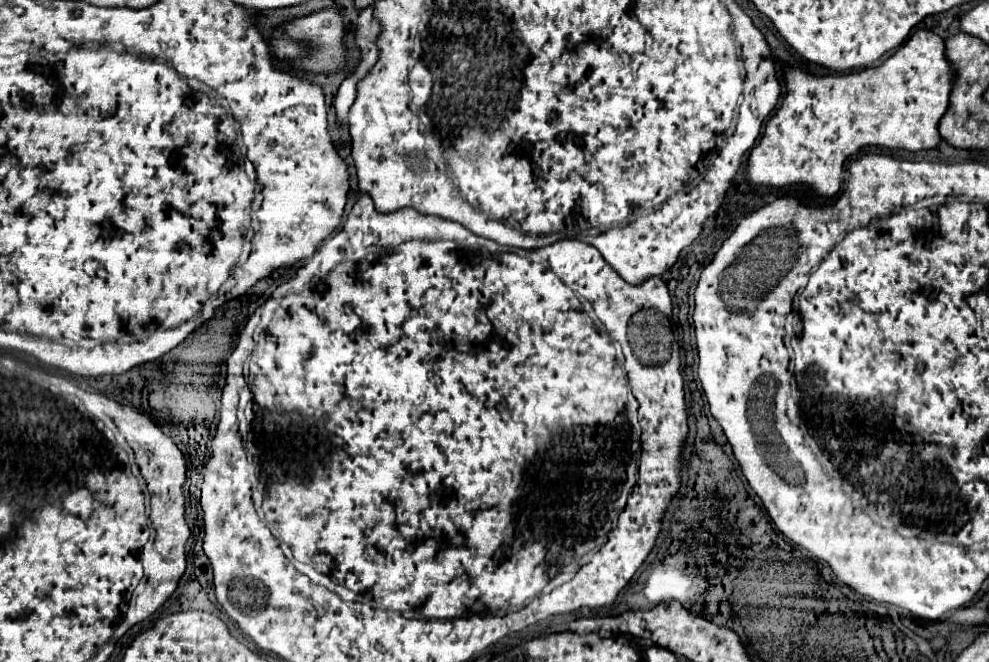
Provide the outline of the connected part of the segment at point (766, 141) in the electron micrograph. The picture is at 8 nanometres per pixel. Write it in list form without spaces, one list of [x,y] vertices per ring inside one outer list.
[[[919,29],[915,31],[907,43],[903,43],[889,59],[885,59],[881,65],[877,67],[869,67],[869,69],[863,69],[863,71],[857,71],[857,73],[845,73],[845,75],[813,75],[801,67],[795,67],[795,65],[787,65],[785,67],[785,97],[781,101],[781,109],[775,111],[775,115],[767,121],[765,125],[765,133],[763,137],[759,139],[759,145],[755,145],[751,149],[751,155],[747,157],[747,167],[745,167],[746,176],[753,185],[807,185],[811,189],[813,195],[817,197],[833,197],[839,187],[841,187],[841,165],[847,157],[855,155],[857,151],[861,151],[863,147],[871,147],[871,145],[877,145],[877,147],[887,147],[887,149],[905,149],[905,151],[923,151],[923,149],[935,149],[941,141],[941,135],[939,135],[939,119],[947,113],[947,105],[949,105],[949,97],[951,97],[951,91],[953,91],[953,83],[955,83],[955,69],[951,67],[951,61],[947,61],[947,55],[945,55],[945,49],[943,49],[945,41],[929,31],[929,29]]]

